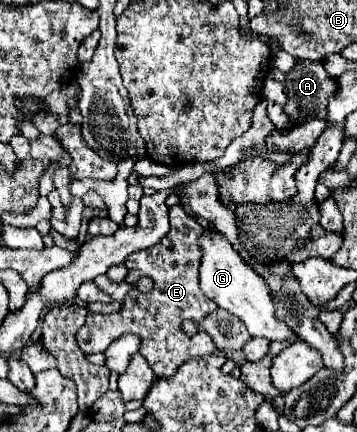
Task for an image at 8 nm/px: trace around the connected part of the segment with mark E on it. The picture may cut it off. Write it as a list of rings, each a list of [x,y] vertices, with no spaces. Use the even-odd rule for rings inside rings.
[[[179,204],[169,208],[169,220],[171,220],[171,230],[169,234],[165,234],[161,242],[157,242],[151,248],[139,250],[137,254],[129,254],[129,258],[123,262],[129,268],[129,274],[125,276],[127,284],[139,280],[141,276],[149,276],[155,280],[155,288],[149,294],[141,294],[139,290],[131,288],[119,312],[87,314],[85,326],[77,332],[77,344],[85,354],[105,352],[109,344],[121,338],[123,334],[137,334],[141,338],[139,354],[147,358],[157,378],[175,374],[175,370],[185,360],[197,356],[199,352],[217,352],[215,342],[205,332],[197,332],[195,336],[185,336],[181,332],[183,320],[201,322],[209,312],[217,308],[215,302],[209,300],[199,288],[199,264],[201,264],[199,238],[205,230]]]

